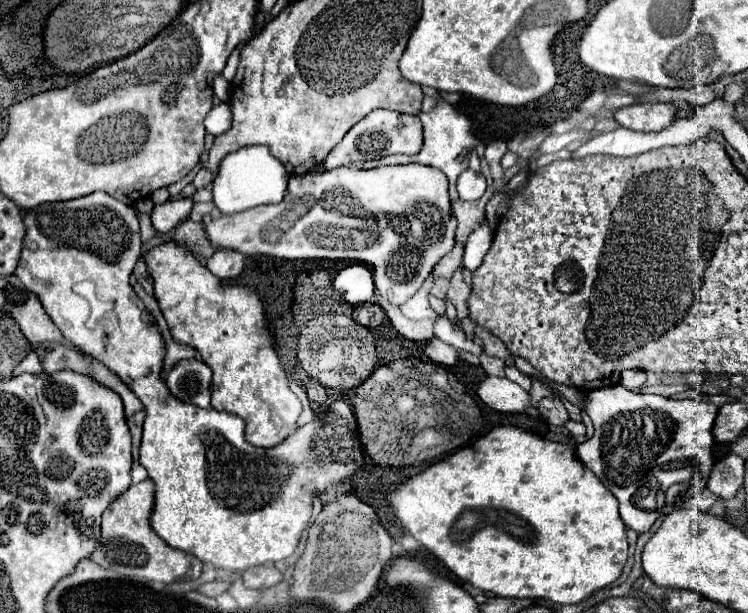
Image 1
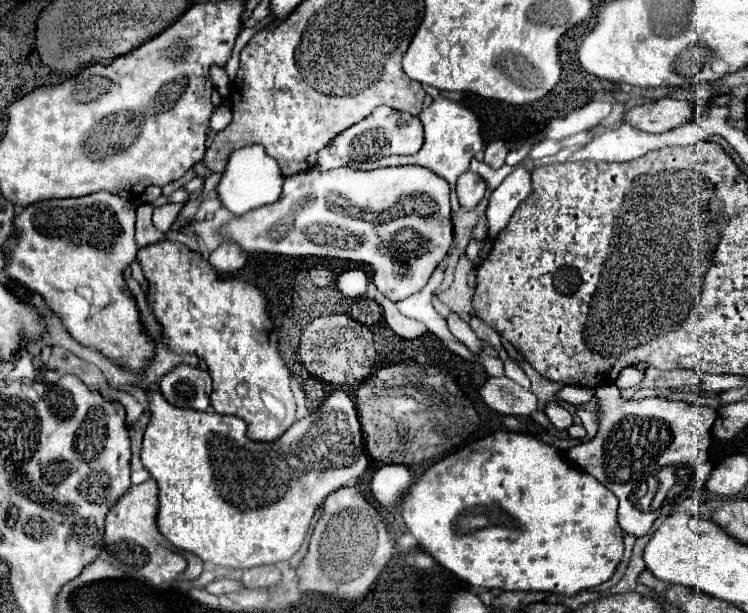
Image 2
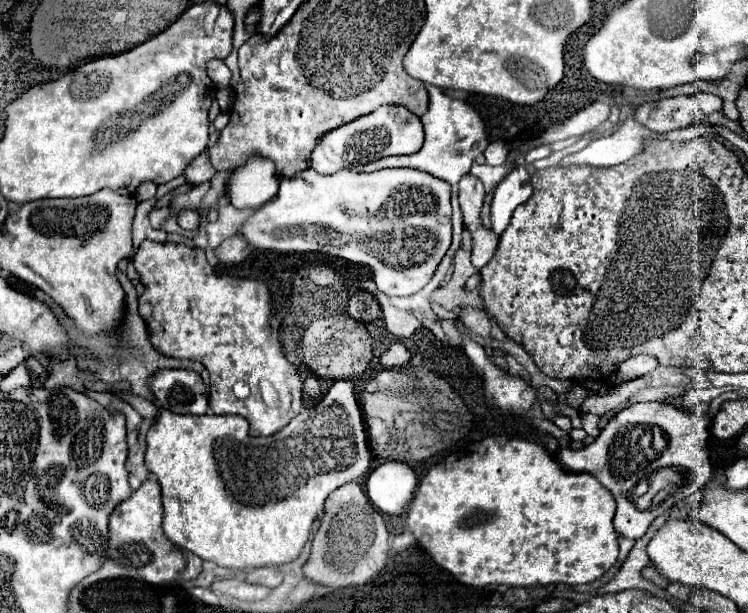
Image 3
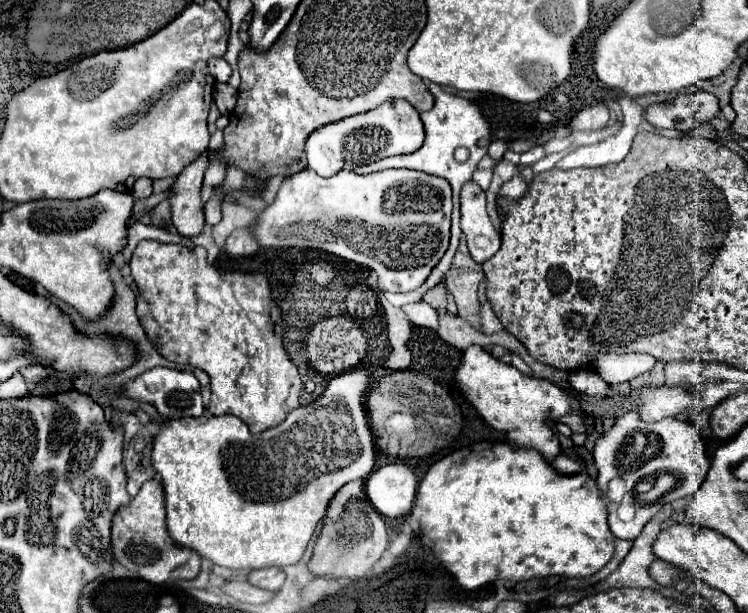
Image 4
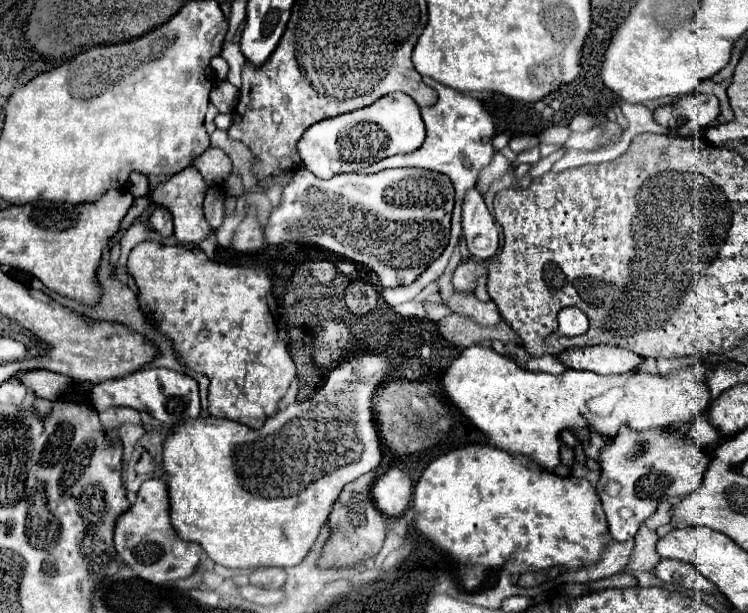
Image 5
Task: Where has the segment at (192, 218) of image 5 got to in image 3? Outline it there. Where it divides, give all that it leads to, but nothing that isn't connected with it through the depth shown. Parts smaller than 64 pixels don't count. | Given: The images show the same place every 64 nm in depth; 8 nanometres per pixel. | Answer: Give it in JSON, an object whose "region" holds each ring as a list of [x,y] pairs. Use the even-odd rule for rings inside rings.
{"region":[[[202,152],[202,156],[200,158],[196,158],[196,160],[192,160],[192,164],[186,168],[186,178],[188,178],[188,182],[192,182],[192,184],[200,184],[200,182],[206,182],[206,180],[210,180],[212,176],[214,176],[214,168],[212,168],[212,164],[208,164],[208,154],[206,152]],[[186,208],[186,210],[182,210],[178,214],[178,222],[186,230],[196,230],[200,226],[200,214],[196,210],[192,210],[192,208]]]}

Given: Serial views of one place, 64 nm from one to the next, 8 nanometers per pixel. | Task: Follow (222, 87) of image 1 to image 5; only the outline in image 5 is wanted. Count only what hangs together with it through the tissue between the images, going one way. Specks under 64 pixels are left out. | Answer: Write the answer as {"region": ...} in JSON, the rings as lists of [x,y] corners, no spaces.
{"region":[[[216,56],[216,58],[212,58],[212,62],[210,62],[210,66],[212,66],[212,70],[214,70],[214,74],[220,78],[220,80],[226,80],[226,76],[228,76],[228,64],[226,64],[226,60],[222,58],[222,56]]]}

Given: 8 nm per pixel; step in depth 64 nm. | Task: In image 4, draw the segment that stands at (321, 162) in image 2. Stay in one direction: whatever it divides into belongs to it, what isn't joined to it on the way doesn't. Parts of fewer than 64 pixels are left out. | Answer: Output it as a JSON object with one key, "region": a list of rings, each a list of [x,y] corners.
{"region":[[[390,100],[372,112],[350,116],[348,120],[326,124],[324,128],[312,132],[306,144],[308,168],[324,178],[330,178],[340,170],[354,170],[356,166],[364,166],[386,156],[412,154],[422,146],[422,142],[424,128],[420,114],[406,100]]]}

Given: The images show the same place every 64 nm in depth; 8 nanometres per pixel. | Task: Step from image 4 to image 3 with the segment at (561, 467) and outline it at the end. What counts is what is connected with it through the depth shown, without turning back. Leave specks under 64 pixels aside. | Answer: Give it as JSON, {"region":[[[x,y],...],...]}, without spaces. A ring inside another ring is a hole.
{"region":[[[638,402],[628,408],[618,410],[602,428],[600,436],[580,448],[580,450],[562,450],[558,452],[558,460],[564,468],[574,472],[588,472],[602,486],[606,486],[616,502],[614,528],[618,534],[626,538],[642,538],[652,524],[654,518],[660,516],[660,510],[668,508],[676,500],[682,500],[694,494],[698,488],[706,486],[712,478],[712,462],[708,454],[708,436],[710,436],[710,414],[708,412],[688,412],[674,404],[666,402]],[[660,468],[676,468],[678,470],[678,488],[672,498],[668,498],[656,510],[638,510],[630,500],[630,492],[638,486],[638,482],[650,478],[652,472]]]}

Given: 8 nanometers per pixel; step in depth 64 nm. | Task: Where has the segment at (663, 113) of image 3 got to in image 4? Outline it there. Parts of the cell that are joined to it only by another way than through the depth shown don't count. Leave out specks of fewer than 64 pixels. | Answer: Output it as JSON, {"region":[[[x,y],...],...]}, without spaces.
{"region":[[[698,90],[694,94],[676,96],[668,102],[648,106],[644,110],[644,118],[654,128],[676,128],[682,132],[692,132],[696,126],[712,120],[718,112],[718,98]]]}

